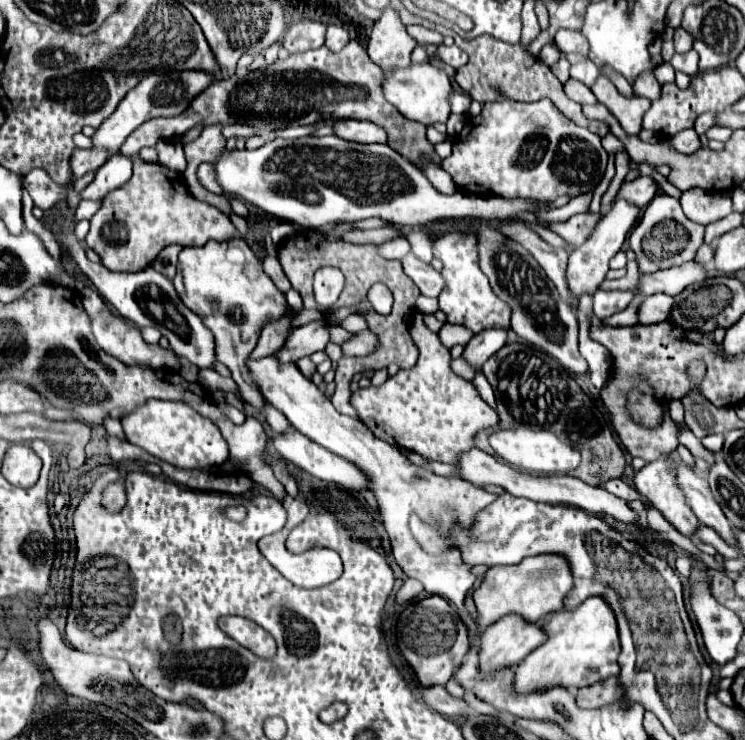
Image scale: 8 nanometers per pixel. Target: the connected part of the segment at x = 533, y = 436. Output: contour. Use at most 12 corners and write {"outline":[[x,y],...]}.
{"outline":[[497,429],[489,443],[507,463],[565,475],[581,453],[547,429]]}

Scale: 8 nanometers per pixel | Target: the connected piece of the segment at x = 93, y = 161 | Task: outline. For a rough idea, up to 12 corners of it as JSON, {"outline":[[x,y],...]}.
{"outline":[[199,69],[145,75],[73,153],[97,171],[145,121],[183,113],[215,81]]}

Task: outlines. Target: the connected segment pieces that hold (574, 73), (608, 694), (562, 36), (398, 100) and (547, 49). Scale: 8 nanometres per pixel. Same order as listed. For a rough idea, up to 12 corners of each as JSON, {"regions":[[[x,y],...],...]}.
{"regions":[[[593,61],[571,65],[571,77],[591,85],[599,75]],[[607,677],[577,693],[577,705],[598,709],[621,698],[619,677]],[[559,29],[555,43],[563,53],[587,55],[581,33]],[[431,63],[383,75],[383,95],[423,125],[449,117],[451,83]],[[545,45],[539,53],[549,67],[559,61],[559,49]]]}

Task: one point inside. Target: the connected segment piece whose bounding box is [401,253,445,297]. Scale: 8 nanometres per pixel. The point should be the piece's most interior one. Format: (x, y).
(430, 282)

